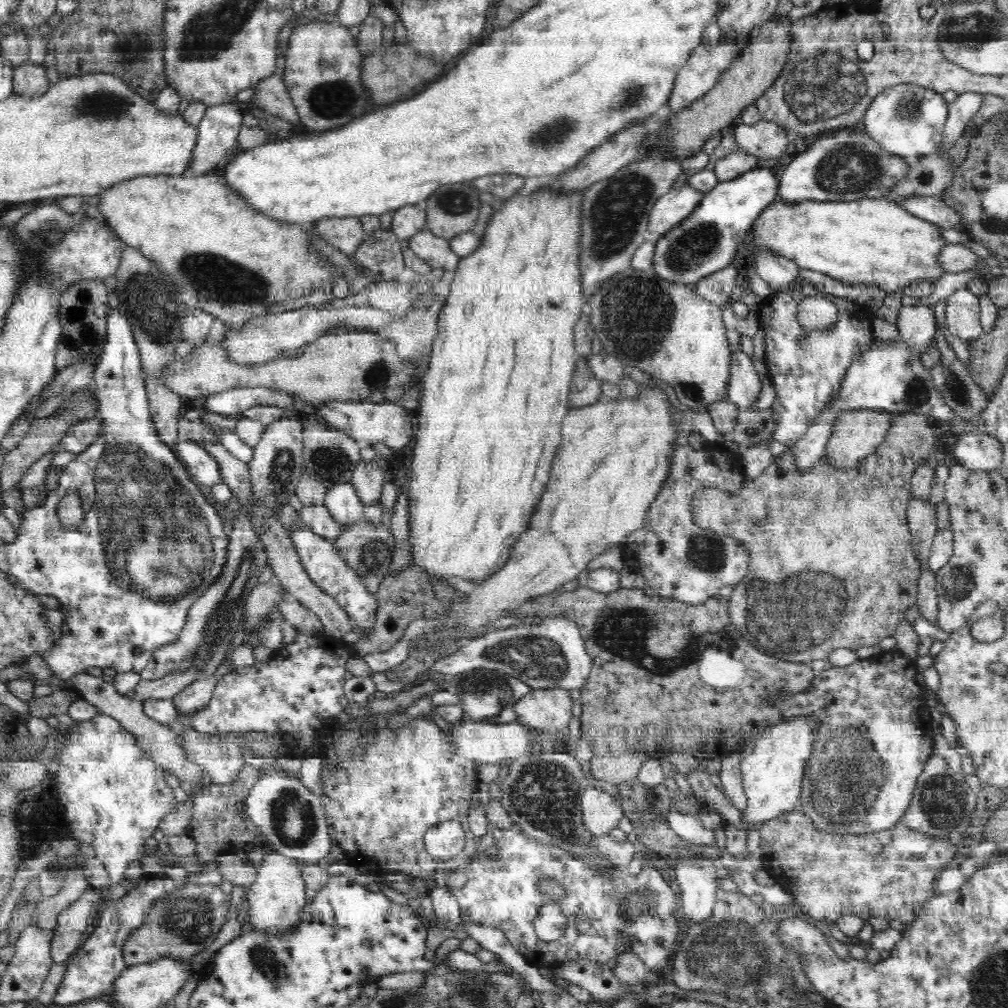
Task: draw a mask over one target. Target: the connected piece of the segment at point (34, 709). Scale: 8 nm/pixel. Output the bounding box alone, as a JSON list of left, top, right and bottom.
[27,688,80,720]

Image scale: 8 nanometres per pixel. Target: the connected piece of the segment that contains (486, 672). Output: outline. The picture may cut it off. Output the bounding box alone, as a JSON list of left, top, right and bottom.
[444,668,531,723]

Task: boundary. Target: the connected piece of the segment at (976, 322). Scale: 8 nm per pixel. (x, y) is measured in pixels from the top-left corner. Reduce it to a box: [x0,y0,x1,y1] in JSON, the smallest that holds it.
[946,288,983,342]

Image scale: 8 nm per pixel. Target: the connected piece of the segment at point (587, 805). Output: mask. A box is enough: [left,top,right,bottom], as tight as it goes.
[581,784,625,837]

